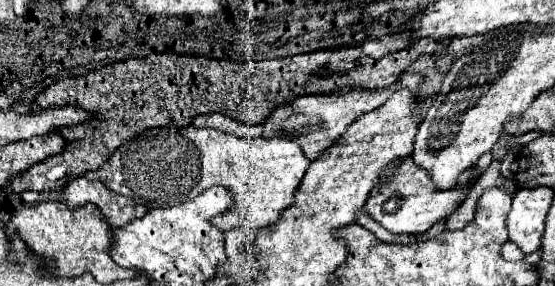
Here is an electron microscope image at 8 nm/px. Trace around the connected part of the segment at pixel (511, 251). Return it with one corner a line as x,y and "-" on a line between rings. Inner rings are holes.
506,241
504,247
502,247
502,257
504,257
506,261
520,261
520,259
524,257
524,253
522,253
512,241

